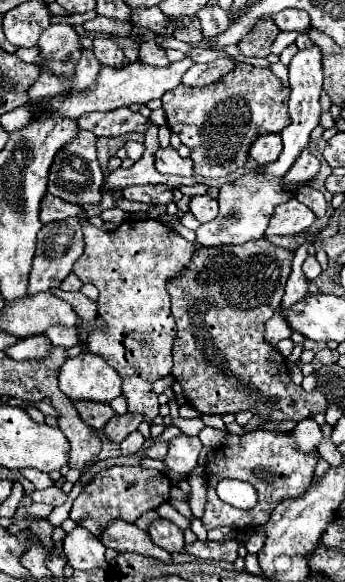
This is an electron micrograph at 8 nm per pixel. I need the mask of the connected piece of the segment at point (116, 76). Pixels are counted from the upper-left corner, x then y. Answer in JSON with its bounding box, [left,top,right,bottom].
[46,57,192,119]

